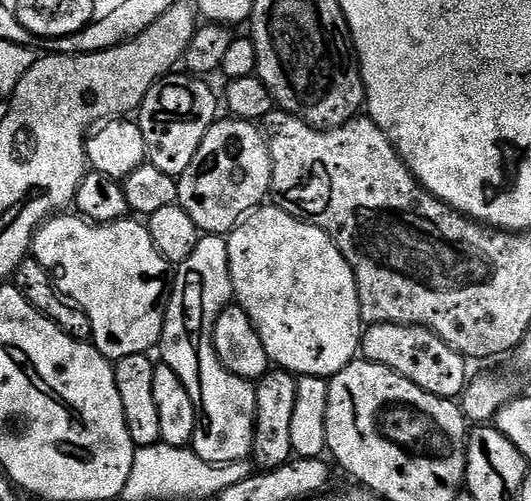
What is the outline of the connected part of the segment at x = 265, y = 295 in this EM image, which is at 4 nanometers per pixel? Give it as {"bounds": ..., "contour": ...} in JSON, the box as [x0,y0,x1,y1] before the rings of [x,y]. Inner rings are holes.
{"bounds":[226,205,364,377],"contour":[[[262,205],[234,226],[226,239],[230,262],[230,290],[250,321],[267,360],[295,377],[329,377],[354,362],[364,330],[358,308],[358,290],[352,269],[340,249],[319,227],[292,217],[276,206]]]}

